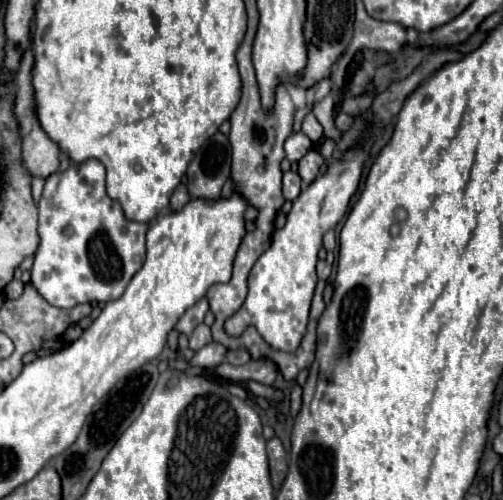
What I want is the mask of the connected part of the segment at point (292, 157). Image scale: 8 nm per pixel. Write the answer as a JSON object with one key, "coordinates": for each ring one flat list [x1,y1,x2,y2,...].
{"coordinates":[[294,132,286,140,286,146,284,148,286,148,286,158,290,162,298,162,312,148,312,142,310,142,310,138,304,132]]}

